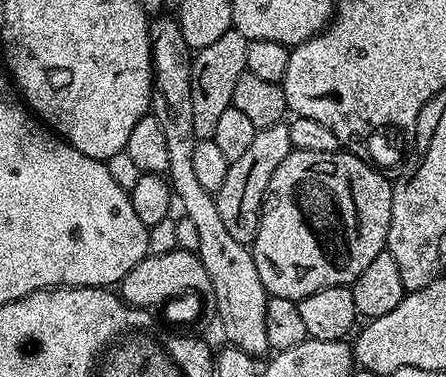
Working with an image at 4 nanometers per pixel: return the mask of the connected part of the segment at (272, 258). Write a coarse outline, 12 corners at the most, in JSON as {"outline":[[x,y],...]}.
{"outline":[[340,149],[290,150],[251,247],[265,293],[353,283],[393,187]]}

